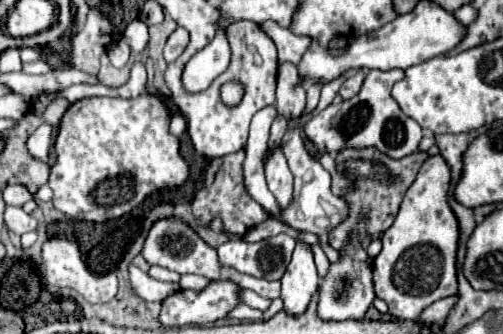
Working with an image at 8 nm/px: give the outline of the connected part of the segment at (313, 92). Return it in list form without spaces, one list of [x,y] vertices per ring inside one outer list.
[[[319,84],[307,88],[307,106],[305,106],[305,110],[303,110],[303,116],[305,116],[305,114],[311,114],[311,112],[317,108],[317,102],[319,102],[319,90],[321,90]]]

